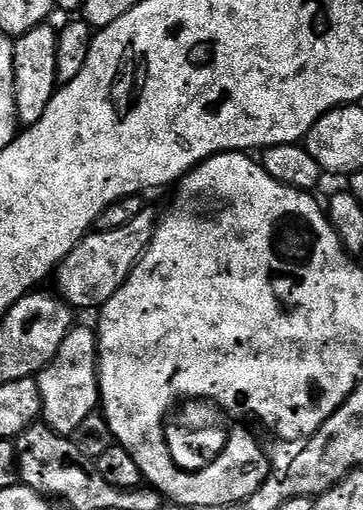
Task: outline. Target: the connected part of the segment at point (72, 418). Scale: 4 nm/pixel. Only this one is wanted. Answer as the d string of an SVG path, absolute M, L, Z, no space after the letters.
M82 324L72 326L69 336L61 340L61 348L57 348L57 356L37 376L41 388L41 404L43 412L42 421L55 434L64 436L74 435L74 430L79 430L87 422L91 413L96 413L99 401L99 339L96 331Z

